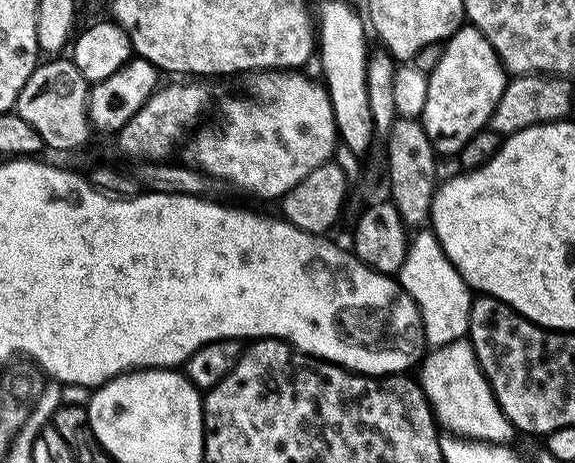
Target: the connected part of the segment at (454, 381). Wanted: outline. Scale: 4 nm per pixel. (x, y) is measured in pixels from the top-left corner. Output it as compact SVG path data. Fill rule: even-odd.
M430 229L417 230L411 236L408 252L398 272L398 282L404 286L405 291L412 294L422 317L424 340L431 347L419 364L418 382L424 390L424 396L428 398L428 404L432 406L432 414L436 416L437 424L445 432L457 437L475 439L478 443L507 444L508 438L514 435L514 428L498 405L488 379L482 373L471 342L465 338L473 296L470 294L468 283L460 276L458 269L454 269L450 257L446 257L438 237ZM419 291L424 295L430 294L431 291L448 291L453 305L461 307L460 319L454 320L452 327L446 328L445 331L436 327L436 315L428 311L428 299L419 295Z

